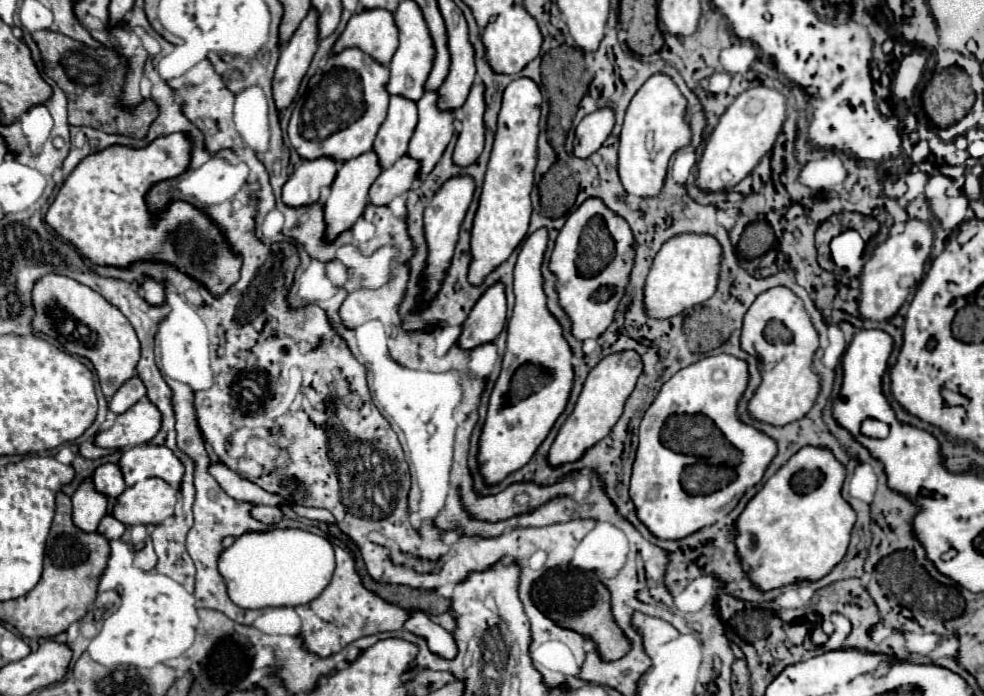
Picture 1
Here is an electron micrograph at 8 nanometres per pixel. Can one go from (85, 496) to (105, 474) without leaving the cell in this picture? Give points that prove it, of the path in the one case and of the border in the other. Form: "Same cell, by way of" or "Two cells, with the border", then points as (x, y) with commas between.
Two cells, with the border (91, 478), (95, 490), (98, 490), (101, 494), (104, 494), (110, 501)

